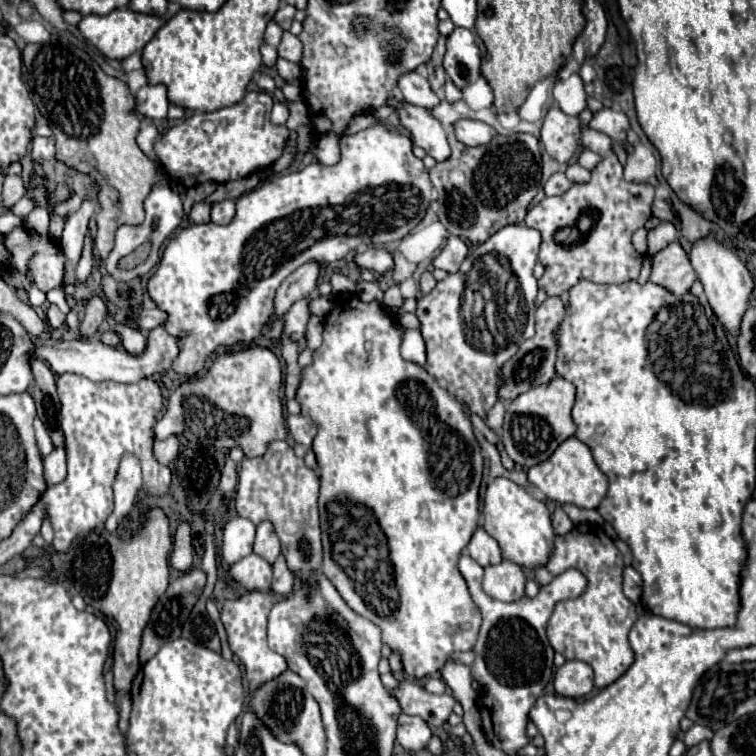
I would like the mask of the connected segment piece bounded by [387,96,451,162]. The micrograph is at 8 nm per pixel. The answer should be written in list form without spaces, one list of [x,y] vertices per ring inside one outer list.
[[[391,96],[387,100],[387,106],[395,108],[401,124],[413,134],[411,138],[415,146],[421,146],[437,162],[445,162],[451,156],[445,128],[441,126],[439,120],[431,116],[429,110],[421,106],[405,104],[399,96]]]

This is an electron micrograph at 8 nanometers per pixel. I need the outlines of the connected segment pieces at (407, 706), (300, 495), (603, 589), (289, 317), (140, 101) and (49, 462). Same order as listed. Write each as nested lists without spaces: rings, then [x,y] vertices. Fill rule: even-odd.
[[[401,678],[399,686],[391,690],[391,696],[399,702],[403,714],[423,718],[433,730],[441,728],[453,712],[453,698],[449,694],[429,694],[419,682],[411,678]]]
[[[273,440],[263,456],[245,458],[241,462],[237,488],[235,488],[237,514],[241,518],[251,520],[253,524],[271,520],[281,540],[281,550],[289,570],[293,572],[295,578],[299,578],[301,584],[309,584],[311,588],[315,588],[315,582],[311,582],[311,574],[321,568],[321,560],[323,560],[317,496],[319,496],[317,474],[311,468],[307,468],[301,458],[295,456],[293,448],[285,440]],[[287,520],[299,522],[297,532],[293,532],[293,528],[289,530],[291,522],[285,524]],[[305,546],[309,546],[309,550],[305,550]]]
[[[579,524],[569,534],[555,538],[553,556],[547,562],[547,570],[553,576],[559,576],[569,568],[581,570],[587,576],[589,586],[583,596],[559,602],[555,606],[549,618],[547,638],[553,650],[561,652],[567,660],[587,662],[595,672],[595,686],[605,688],[623,676],[635,660],[627,636],[637,620],[637,612],[635,604],[625,598],[621,588],[625,568],[623,556],[601,526]]]
[[[299,300],[297,304],[291,306],[291,310],[285,314],[283,318],[283,334],[287,334],[291,340],[303,340],[305,338],[305,326],[309,322],[309,308],[307,308],[309,300]]]
[[[163,84],[157,86],[143,86],[135,94],[135,114],[151,120],[163,120],[167,118],[167,88]]]
[[[53,448],[53,452],[43,460],[43,464],[45,464],[45,480],[49,486],[65,480],[65,476],[67,476],[65,448]]]

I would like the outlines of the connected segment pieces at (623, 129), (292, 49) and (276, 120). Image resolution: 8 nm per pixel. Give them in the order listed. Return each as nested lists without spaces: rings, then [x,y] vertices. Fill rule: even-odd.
[[[603,108],[601,112],[597,112],[593,116],[593,120],[589,122],[589,126],[593,130],[599,130],[599,132],[607,134],[613,142],[625,142],[627,130],[629,130],[629,120],[617,108]]]
[[[283,32],[277,52],[279,52],[279,58],[285,58],[289,62],[299,62],[301,60],[301,52],[303,52],[303,44],[291,32]]]
[[[287,100],[285,102],[275,102],[273,112],[271,112],[271,122],[273,124],[285,124],[287,116],[289,116],[289,102]]]

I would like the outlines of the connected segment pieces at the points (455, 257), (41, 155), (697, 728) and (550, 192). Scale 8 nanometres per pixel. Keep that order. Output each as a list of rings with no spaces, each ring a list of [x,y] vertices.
[[[449,236],[445,248],[433,260],[433,266],[441,268],[445,272],[457,272],[457,268],[465,260],[465,256],[467,256],[467,244],[461,238],[457,238],[457,236]]]
[[[36,136],[32,142],[31,157],[32,161],[43,163],[55,157],[55,139],[54,137]]]
[[[693,724],[693,726],[685,732],[683,742],[685,742],[687,748],[691,748],[691,746],[695,746],[695,744],[699,744],[699,742],[703,742],[703,740],[711,740],[711,738],[713,738],[713,730],[711,730],[711,728],[701,726],[701,724]]]
[[[555,172],[543,186],[545,196],[561,196],[571,188],[571,182],[567,180],[567,176],[563,172]]]

